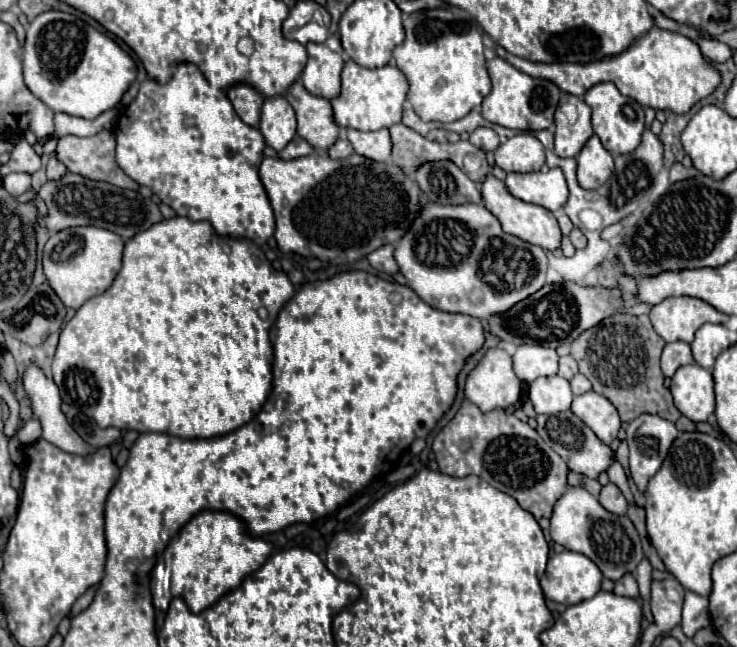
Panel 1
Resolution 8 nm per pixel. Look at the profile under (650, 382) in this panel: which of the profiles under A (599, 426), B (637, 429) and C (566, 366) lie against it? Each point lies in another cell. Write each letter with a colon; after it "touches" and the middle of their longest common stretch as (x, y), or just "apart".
A: touches (609, 402)
B: touches (653, 414)
C: touches (574, 359)

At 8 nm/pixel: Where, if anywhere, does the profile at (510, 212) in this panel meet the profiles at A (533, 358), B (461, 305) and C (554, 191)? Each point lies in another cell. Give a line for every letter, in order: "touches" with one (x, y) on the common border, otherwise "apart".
A: apart
B: touches (509, 233)
C: touches (526, 200)

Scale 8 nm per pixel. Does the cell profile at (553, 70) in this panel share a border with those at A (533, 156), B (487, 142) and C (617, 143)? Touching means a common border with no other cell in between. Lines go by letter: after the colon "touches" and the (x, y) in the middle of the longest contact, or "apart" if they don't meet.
A: apart
B: apart
C: touches (617, 90)

